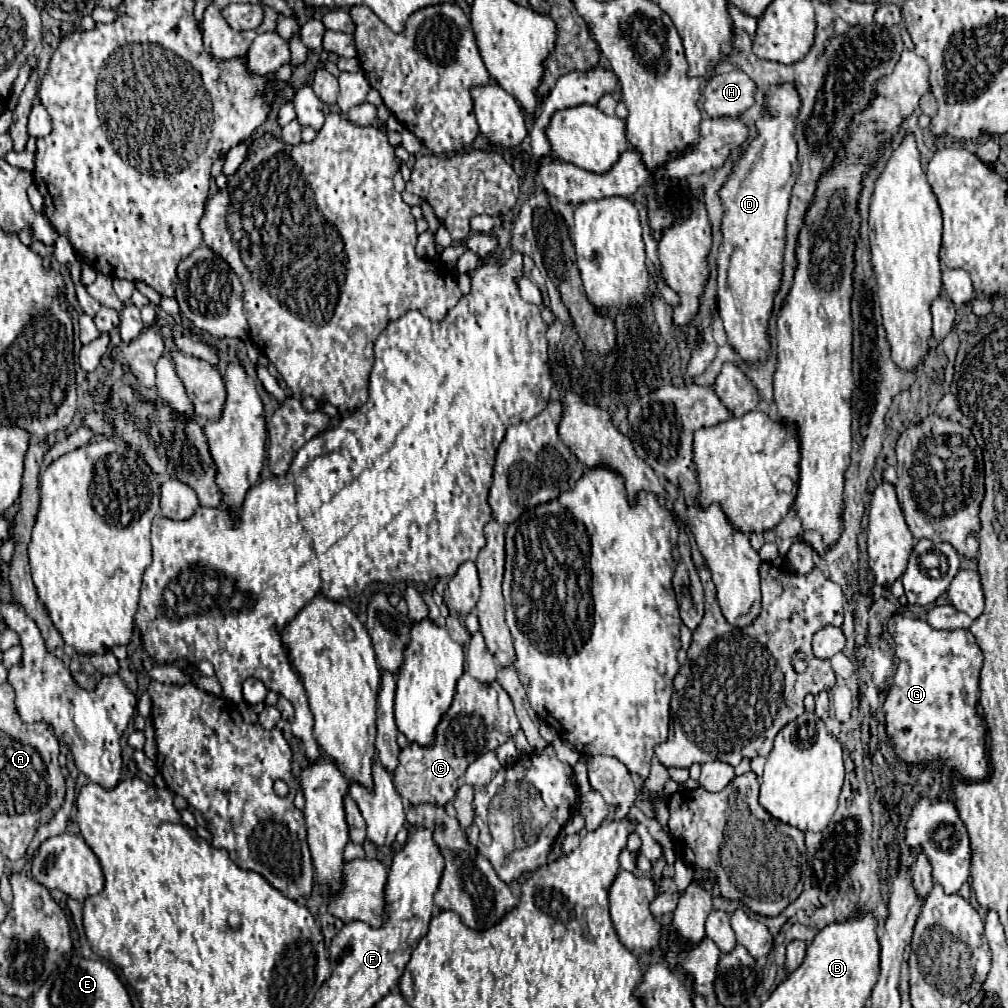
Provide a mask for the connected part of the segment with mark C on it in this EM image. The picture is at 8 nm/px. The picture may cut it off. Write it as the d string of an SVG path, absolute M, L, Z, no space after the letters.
M467 672L457 682L455 700L439 724L435 744L431 748L419 748L409 744L399 754L399 766L395 770L395 786L399 794L413 806L435 804L445 806L461 786L461 776L467 766L481 754L497 750L501 744L515 738L519 732L519 720L515 716L511 698L497 684L479 684Z

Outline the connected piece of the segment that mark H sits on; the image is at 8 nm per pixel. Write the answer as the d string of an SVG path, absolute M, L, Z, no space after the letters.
M741 70L719 72L705 84L703 96L709 116L739 116L755 104L755 82Z

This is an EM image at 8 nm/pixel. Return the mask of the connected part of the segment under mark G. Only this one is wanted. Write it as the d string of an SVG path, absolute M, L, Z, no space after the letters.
M901 614L891 616L887 624L889 634L895 640L895 656L899 660L893 684L887 692L883 712L885 730L895 748L895 754L911 766L935 766L943 764L951 772L959 772L965 782L981 782L989 776L985 724L977 714L979 698L979 670L983 666L983 654L969 630L937 630L927 620L905 618Z

